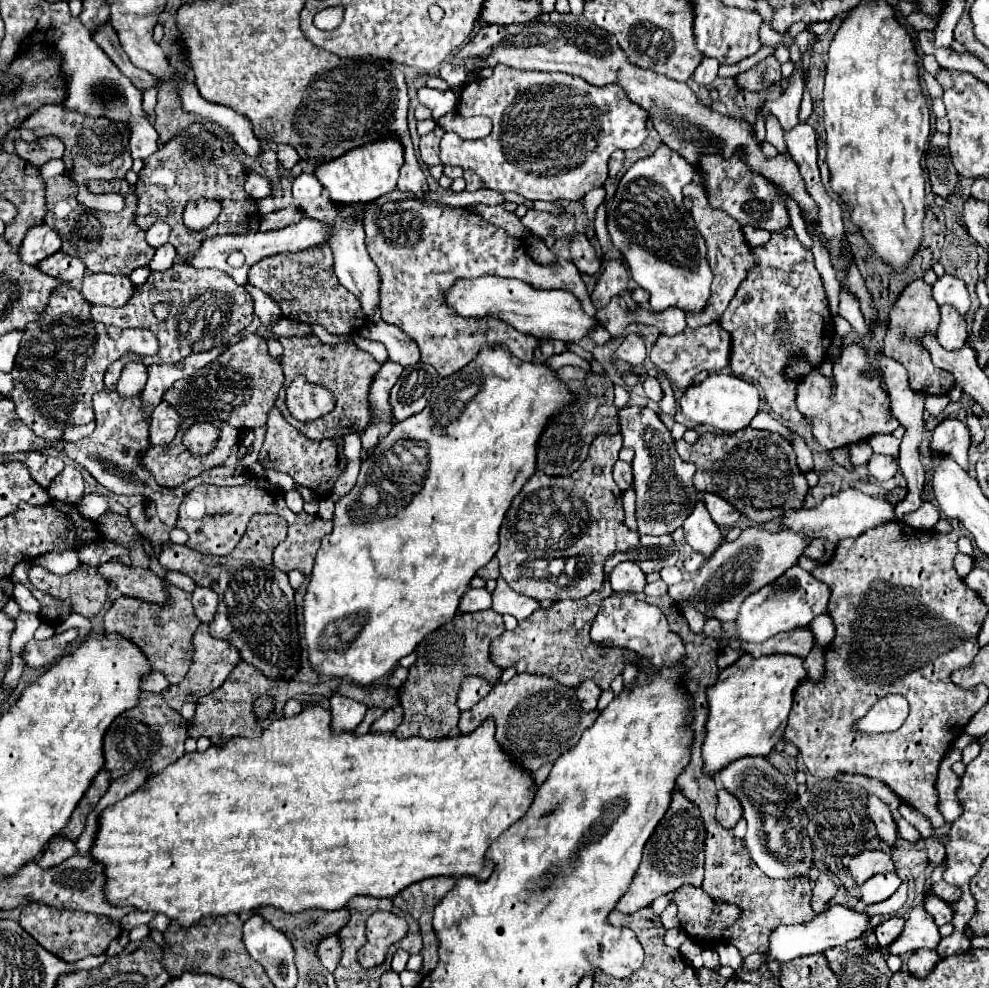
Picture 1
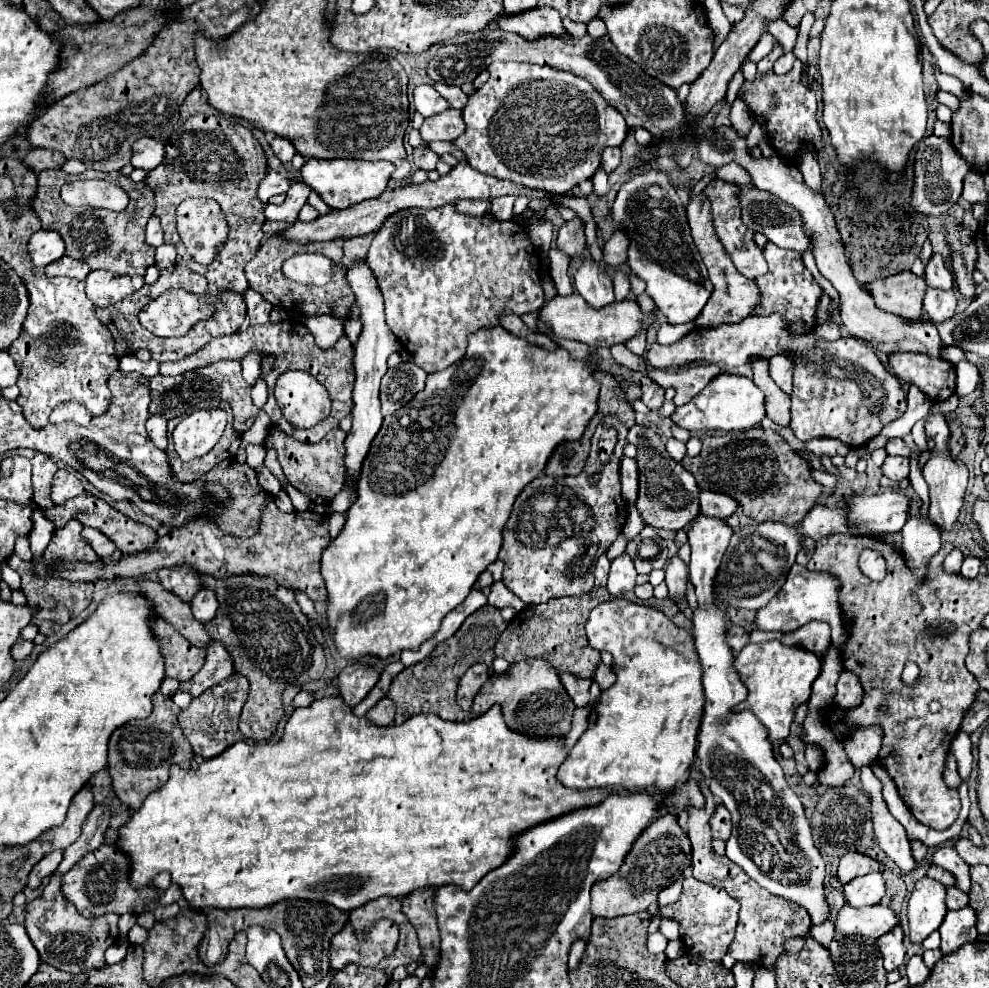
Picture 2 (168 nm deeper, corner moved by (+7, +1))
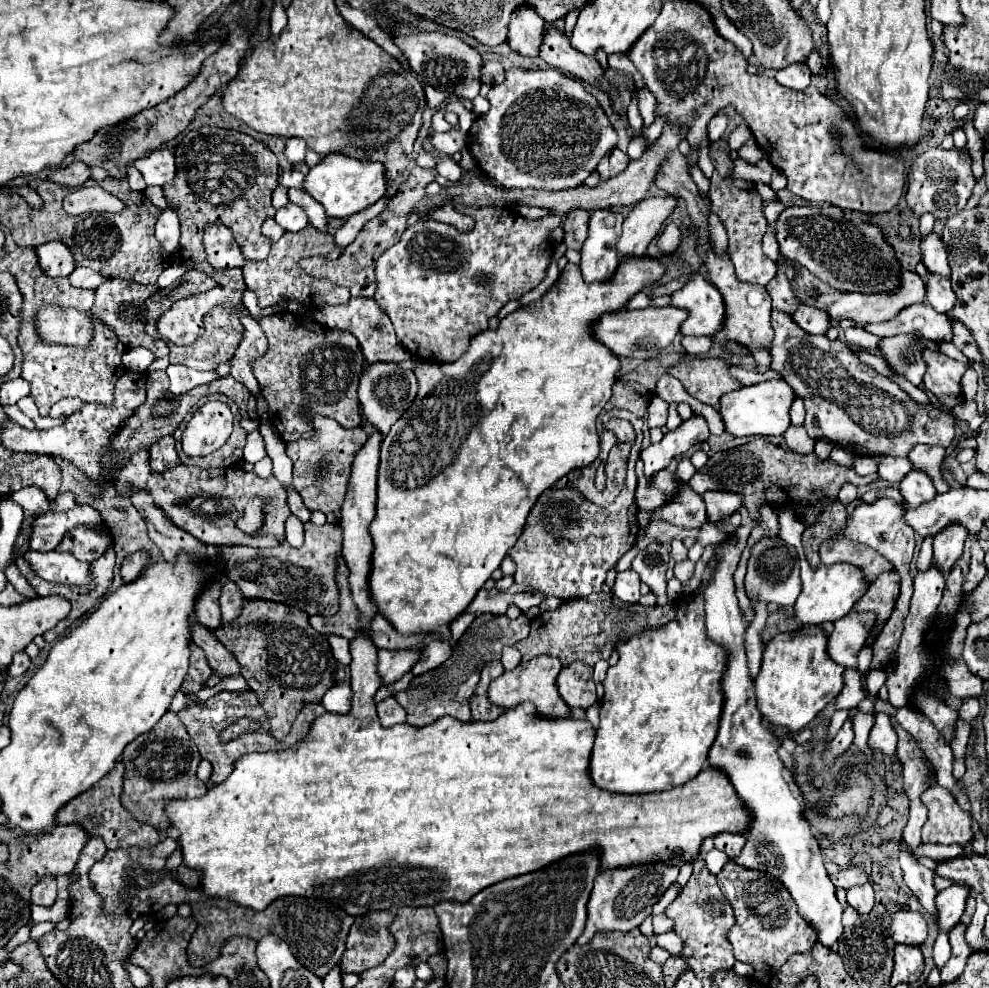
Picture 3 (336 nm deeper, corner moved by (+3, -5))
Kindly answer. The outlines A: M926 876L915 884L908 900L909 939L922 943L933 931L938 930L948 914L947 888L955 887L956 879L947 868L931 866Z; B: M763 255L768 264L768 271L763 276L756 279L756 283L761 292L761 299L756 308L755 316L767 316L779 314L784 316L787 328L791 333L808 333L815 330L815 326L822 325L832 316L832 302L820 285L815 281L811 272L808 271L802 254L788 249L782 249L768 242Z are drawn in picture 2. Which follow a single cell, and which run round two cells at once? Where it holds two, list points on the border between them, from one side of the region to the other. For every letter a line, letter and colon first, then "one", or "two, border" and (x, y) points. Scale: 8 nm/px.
A: two, border (925, 876), (933, 878), (946, 888)
B: two, border (823, 292), (819, 296), (815, 309), (817, 325)

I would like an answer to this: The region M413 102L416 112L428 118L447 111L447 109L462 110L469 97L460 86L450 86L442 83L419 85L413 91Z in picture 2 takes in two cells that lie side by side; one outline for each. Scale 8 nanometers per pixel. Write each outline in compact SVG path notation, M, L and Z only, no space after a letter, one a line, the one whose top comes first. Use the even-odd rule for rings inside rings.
M434 83L434 89L450 103L451 108L462 110L466 106L469 97L462 91L460 86L450 86L442 83Z
M419 85L413 91L413 102L416 112L422 117L428 118L451 109L450 103L430 85Z

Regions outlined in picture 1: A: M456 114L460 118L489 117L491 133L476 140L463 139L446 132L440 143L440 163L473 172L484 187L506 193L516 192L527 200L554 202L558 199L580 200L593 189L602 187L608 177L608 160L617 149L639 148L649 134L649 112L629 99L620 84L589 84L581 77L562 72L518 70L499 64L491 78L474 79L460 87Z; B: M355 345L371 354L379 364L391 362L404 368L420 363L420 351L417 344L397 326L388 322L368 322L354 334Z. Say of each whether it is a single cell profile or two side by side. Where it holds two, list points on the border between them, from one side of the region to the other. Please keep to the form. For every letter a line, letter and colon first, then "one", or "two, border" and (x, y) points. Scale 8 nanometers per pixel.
A: one
B: two, border (357, 334), (381, 343), (389, 359)

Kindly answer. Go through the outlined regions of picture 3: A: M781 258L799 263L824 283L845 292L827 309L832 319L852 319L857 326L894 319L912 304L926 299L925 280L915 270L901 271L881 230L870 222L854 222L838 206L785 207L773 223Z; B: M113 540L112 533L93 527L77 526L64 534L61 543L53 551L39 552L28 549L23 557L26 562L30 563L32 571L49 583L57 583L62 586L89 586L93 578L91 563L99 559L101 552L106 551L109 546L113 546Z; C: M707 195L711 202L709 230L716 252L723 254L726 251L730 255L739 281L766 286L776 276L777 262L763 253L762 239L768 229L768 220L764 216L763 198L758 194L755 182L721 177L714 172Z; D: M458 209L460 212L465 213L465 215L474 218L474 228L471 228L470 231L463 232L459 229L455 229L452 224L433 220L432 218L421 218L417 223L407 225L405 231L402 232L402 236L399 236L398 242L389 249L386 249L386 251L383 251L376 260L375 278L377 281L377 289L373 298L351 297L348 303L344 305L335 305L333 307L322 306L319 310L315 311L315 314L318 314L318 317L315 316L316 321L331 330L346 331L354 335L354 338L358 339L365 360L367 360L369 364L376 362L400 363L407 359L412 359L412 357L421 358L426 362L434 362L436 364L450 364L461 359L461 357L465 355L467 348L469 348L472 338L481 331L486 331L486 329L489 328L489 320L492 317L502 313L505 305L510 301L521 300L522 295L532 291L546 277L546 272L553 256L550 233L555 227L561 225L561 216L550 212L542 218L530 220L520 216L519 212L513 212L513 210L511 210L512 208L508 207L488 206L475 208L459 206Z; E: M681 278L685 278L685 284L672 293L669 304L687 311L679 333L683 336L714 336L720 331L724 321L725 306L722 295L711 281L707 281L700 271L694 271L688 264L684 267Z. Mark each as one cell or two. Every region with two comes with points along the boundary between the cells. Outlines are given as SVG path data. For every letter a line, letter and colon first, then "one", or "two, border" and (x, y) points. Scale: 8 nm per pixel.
A: two, border (901, 271), (898, 286), (892, 290), (881, 292), (851, 291), (845, 293)
B: two, border (56, 549), (68, 551), (90, 564)
C: two, border (711, 212), (719, 218), (724, 227), (726, 250)
D: two, border (373, 297), (377, 307), (389, 320), (397, 340), (413, 356)
E: one

